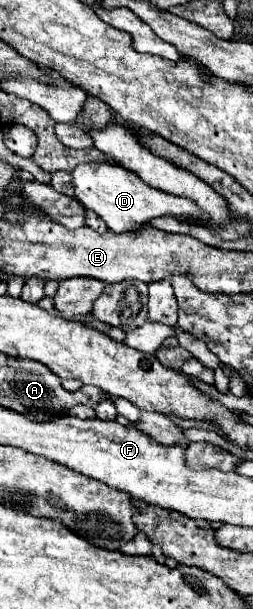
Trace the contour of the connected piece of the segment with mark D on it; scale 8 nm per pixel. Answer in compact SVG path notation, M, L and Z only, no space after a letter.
M79 164L71 172L71 180L75 186L77 200L83 202L85 208L93 210L111 232L123 234L123 232L137 232L143 226L147 226L153 218L173 216L183 224L197 226L197 224L209 224L209 216L199 210L189 198L173 196L161 190L155 190L147 186L135 172L125 170L119 164Z

